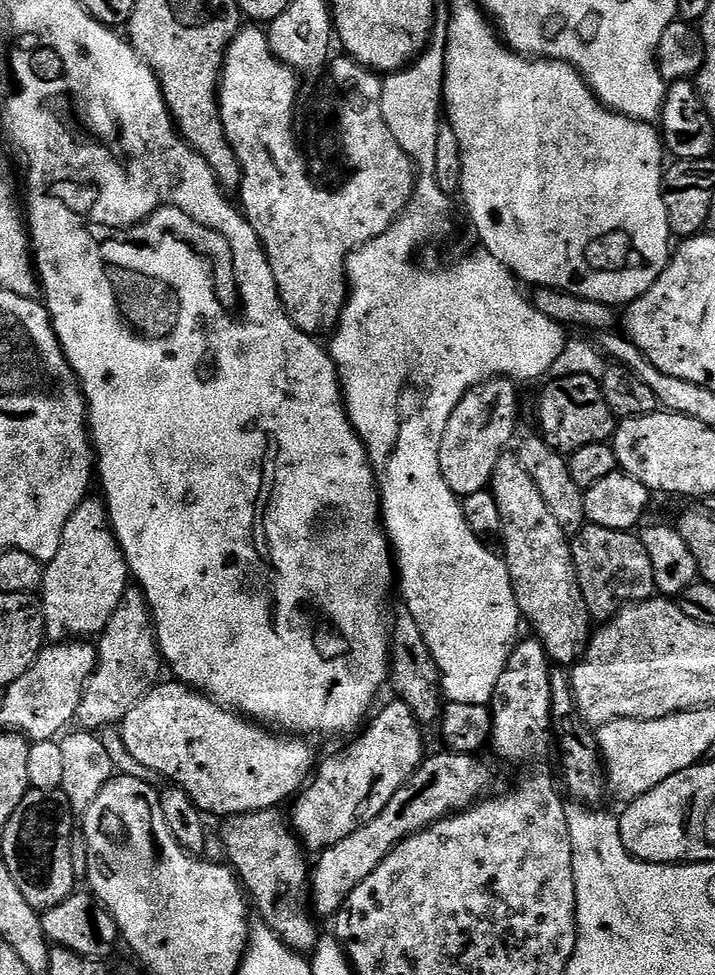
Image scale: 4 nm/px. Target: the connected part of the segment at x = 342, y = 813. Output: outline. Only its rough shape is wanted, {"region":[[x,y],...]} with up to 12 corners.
{"region":[[392,698],[319,761],[290,823],[319,854],[374,822],[426,759]]}

